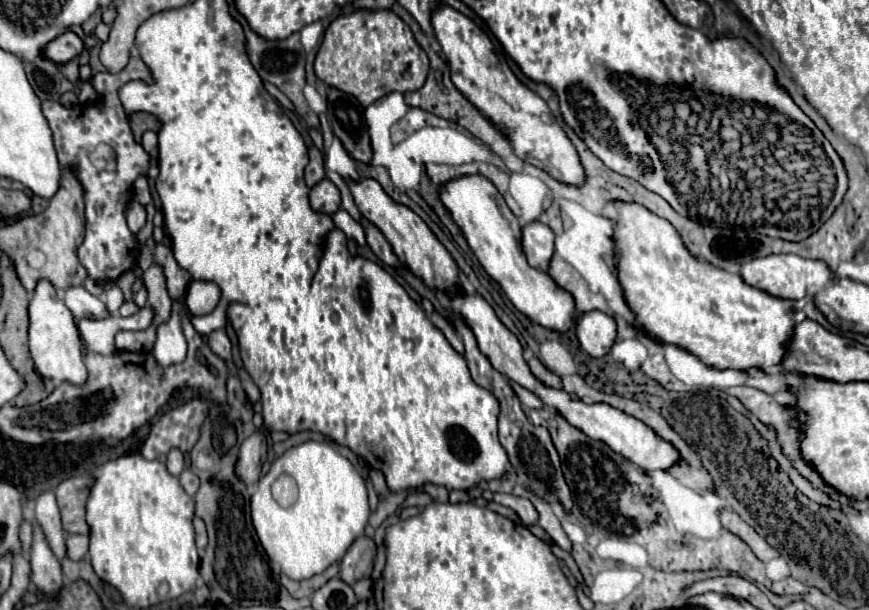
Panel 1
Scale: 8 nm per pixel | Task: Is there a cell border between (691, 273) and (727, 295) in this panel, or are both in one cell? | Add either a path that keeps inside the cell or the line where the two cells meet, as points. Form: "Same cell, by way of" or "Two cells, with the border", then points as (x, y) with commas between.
Same cell, by way of (710, 284)

